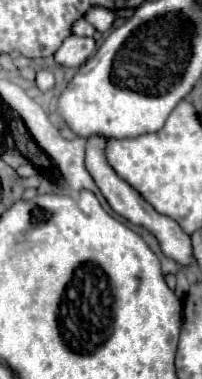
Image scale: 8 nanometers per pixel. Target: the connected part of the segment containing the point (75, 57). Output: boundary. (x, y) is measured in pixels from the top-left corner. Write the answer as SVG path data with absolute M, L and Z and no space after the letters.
M70 35L62 41L60 49L54 53L54 61L62 67L80 67L94 51L96 51L94 39Z

